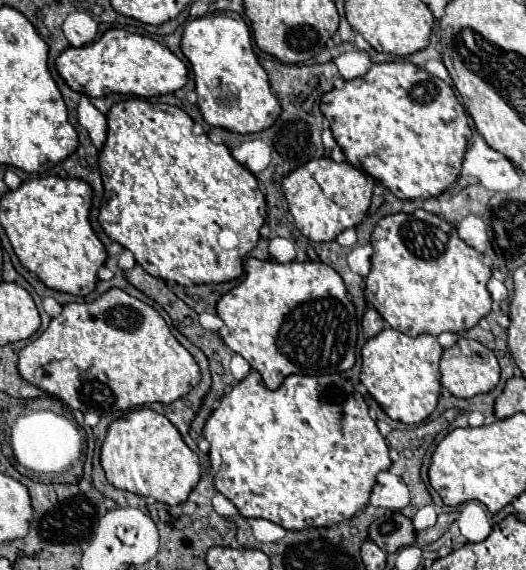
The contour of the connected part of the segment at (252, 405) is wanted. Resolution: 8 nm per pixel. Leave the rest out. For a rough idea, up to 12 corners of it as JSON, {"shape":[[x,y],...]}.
{"shape":[[251,371],[203,429],[243,517],[327,527],[389,447],[353,383]]}

